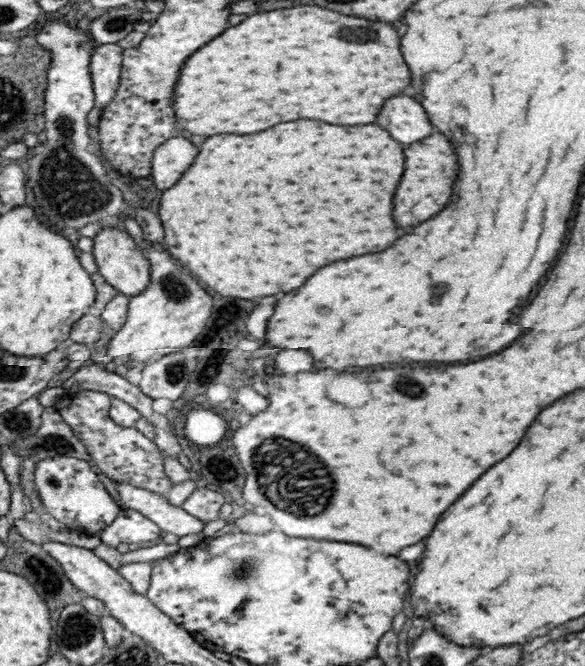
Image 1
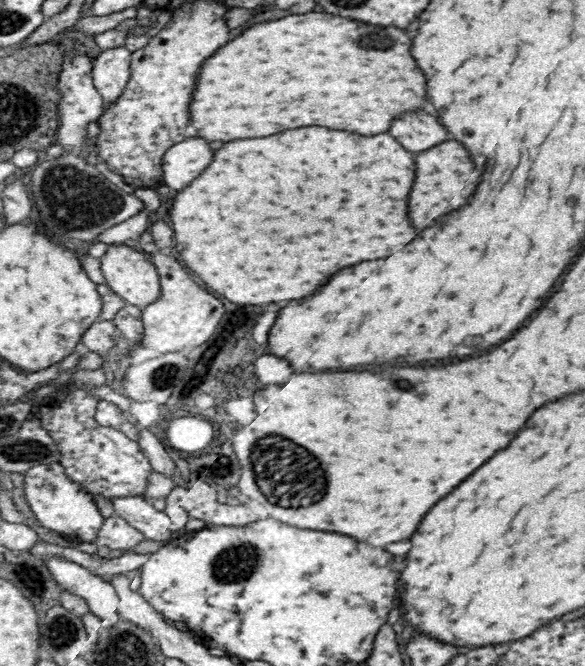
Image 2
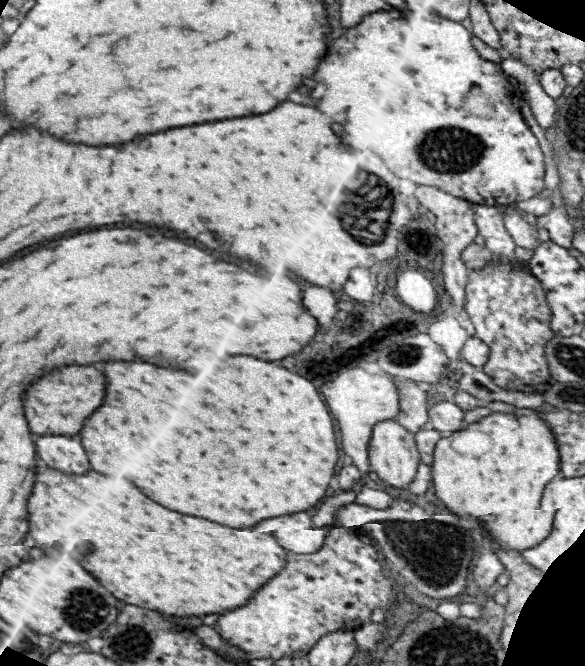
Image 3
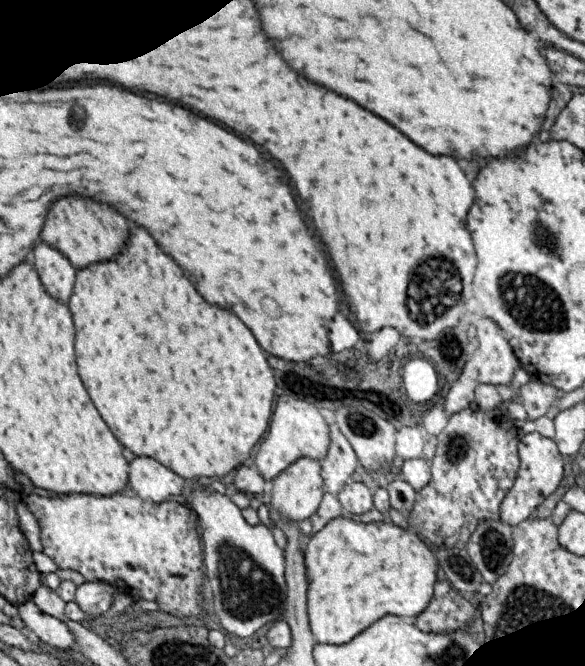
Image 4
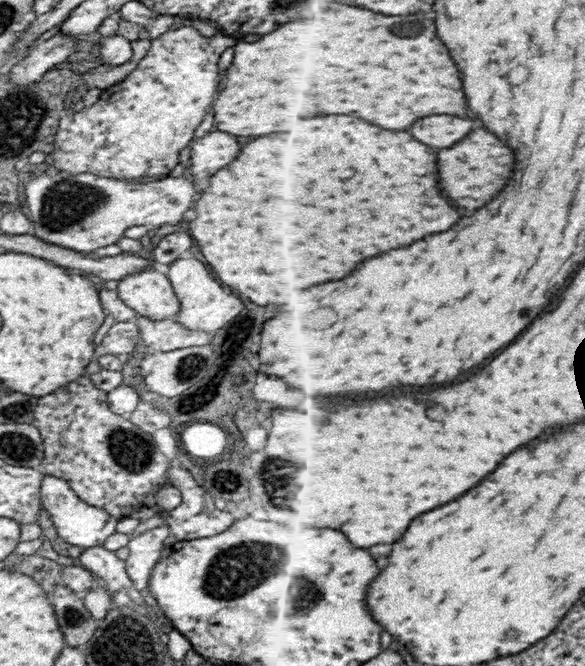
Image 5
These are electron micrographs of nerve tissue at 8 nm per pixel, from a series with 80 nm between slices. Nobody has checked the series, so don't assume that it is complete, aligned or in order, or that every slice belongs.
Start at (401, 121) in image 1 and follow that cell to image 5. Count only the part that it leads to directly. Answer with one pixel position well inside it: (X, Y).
(436, 130)

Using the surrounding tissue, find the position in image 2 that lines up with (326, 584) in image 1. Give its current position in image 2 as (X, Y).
(319, 578)

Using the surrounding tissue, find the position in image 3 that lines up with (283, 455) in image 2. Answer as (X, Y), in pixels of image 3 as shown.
(359, 224)

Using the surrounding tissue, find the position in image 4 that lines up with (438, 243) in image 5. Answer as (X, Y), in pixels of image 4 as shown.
(161, 227)

